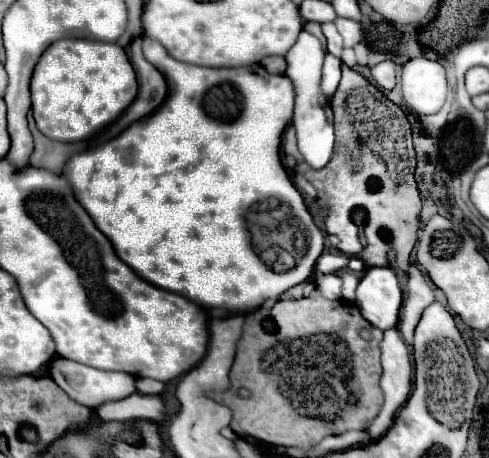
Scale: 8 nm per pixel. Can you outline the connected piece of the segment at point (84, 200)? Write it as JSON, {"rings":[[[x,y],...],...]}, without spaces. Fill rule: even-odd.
{"rings":[[[142,36],[142,50],[146,60],[164,74],[166,82],[178,86],[174,110],[164,106],[150,114],[150,118],[134,122],[104,146],[74,154],[66,162],[62,176],[70,182],[74,196],[98,230],[110,238],[118,258],[142,280],[162,290],[182,294],[202,308],[222,308],[234,314],[258,310],[266,300],[304,282],[310,276],[308,264],[312,268],[324,248],[324,232],[314,224],[304,198],[294,188],[280,162],[280,136],[292,120],[294,108],[292,84],[286,76],[268,74],[260,64],[252,64],[250,68],[202,68],[184,64],[174,60],[162,44],[146,36]],[[262,198],[278,198],[288,204],[294,212],[292,218],[296,216],[296,226],[300,226],[300,230],[296,230],[300,232],[300,236],[296,234],[300,246],[304,246],[304,240],[310,240],[306,258],[286,274],[268,270],[258,254],[250,250],[246,230],[242,230],[242,210],[254,206],[254,202],[262,202]]]}

